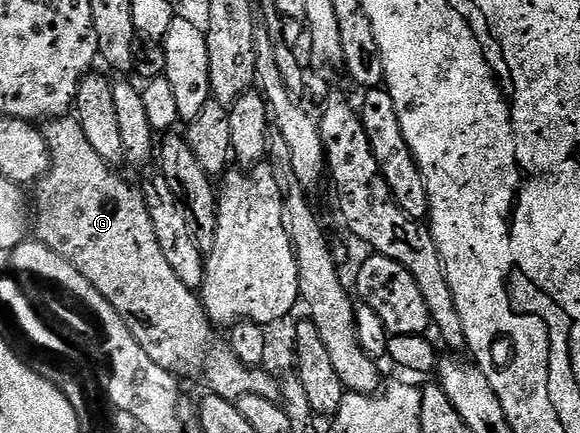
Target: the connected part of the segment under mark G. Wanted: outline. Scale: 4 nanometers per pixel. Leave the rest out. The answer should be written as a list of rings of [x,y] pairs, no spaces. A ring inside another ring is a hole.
[[[66,114],[50,119],[44,125],[43,131],[45,133],[45,141],[49,147],[49,169],[35,185],[35,191],[37,191],[37,208],[35,204],[35,224],[37,220],[36,239],[41,240],[47,246],[51,246],[51,250],[63,254],[63,258],[67,258],[67,262],[71,262],[71,266],[75,266],[75,270],[79,270],[79,274],[83,274],[83,278],[87,278],[87,282],[91,282],[91,286],[95,286],[95,290],[99,290],[99,294],[103,294],[103,298],[107,298],[107,302],[111,302],[111,306],[115,306],[119,318],[123,318],[123,322],[127,326],[127,330],[131,330],[135,342],[139,342],[139,346],[143,346],[143,350],[147,350],[147,358],[151,358],[151,362],[155,362],[155,366],[163,366],[163,370],[174,374],[186,372],[189,376],[195,375],[196,372],[202,372],[205,375],[206,382],[209,383],[208,391],[219,398],[227,398],[235,402],[241,396],[259,394],[259,398],[277,400],[279,396],[278,377],[275,378],[271,373],[264,372],[266,370],[264,367],[252,368],[243,362],[239,362],[239,358],[235,358],[231,346],[222,337],[221,340],[217,337],[218,329],[213,321],[209,319],[209,315],[206,314],[205,307],[201,304],[200,295],[194,289],[188,288],[179,278],[179,274],[175,274],[175,270],[171,270],[171,265],[167,263],[167,258],[159,246],[159,238],[155,238],[155,230],[151,224],[149,207],[145,201],[145,195],[141,193],[140,187],[134,186],[132,188],[117,173],[118,169],[114,165],[108,164],[99,154],[99,150],[95,150],[91,146],[91,142],[87,142],[87,134],[83,134],[83,126],[79,126],[76,115]]]

